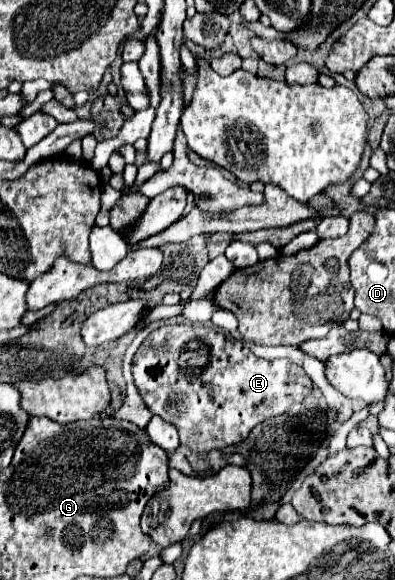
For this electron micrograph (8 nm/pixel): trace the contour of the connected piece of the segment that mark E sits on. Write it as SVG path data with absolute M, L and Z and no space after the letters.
M161 326L153 330L137 350L131 364L135 386L145 406L165 422L177 428L181 446L193 454L207 454L209 450L223 450L225 446L247 440L249 432L271 416L285 414L293 404L311 394L311 378L289 360L261 360L249 346L233 336L225 336L219 328L207 326Z

